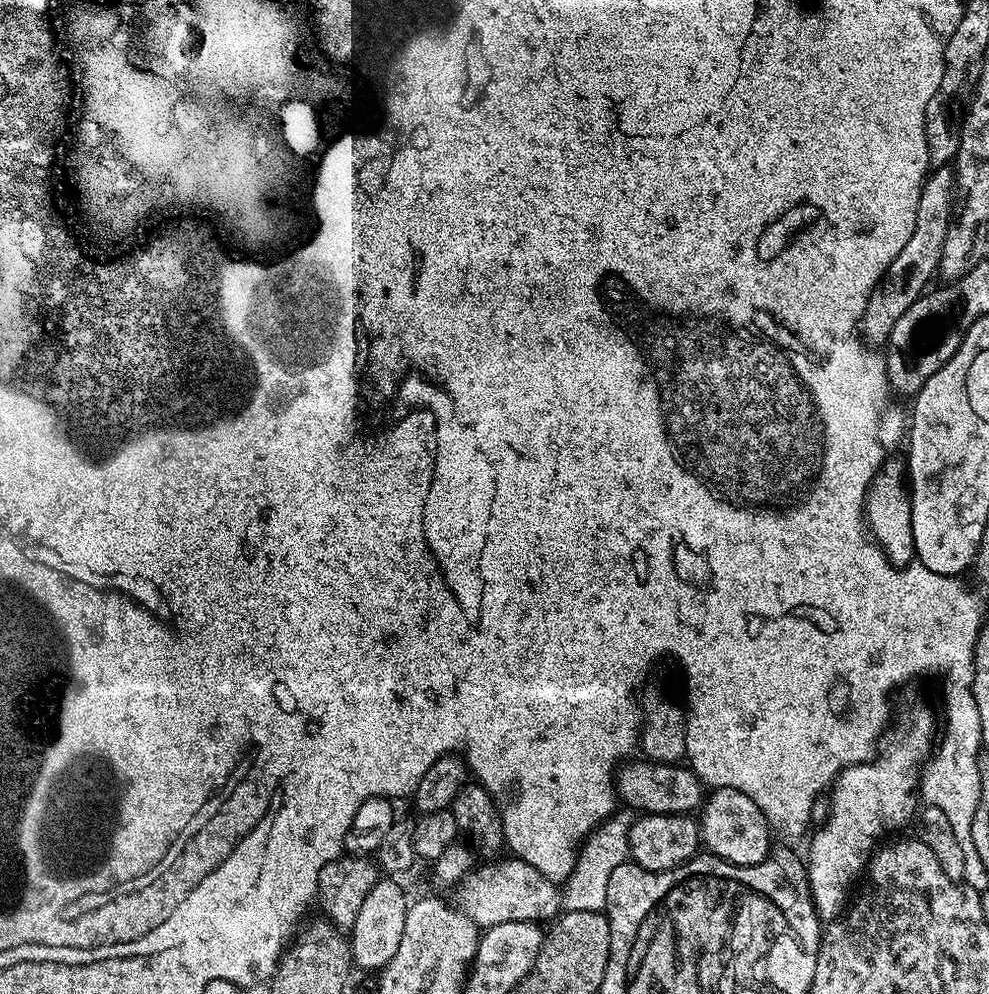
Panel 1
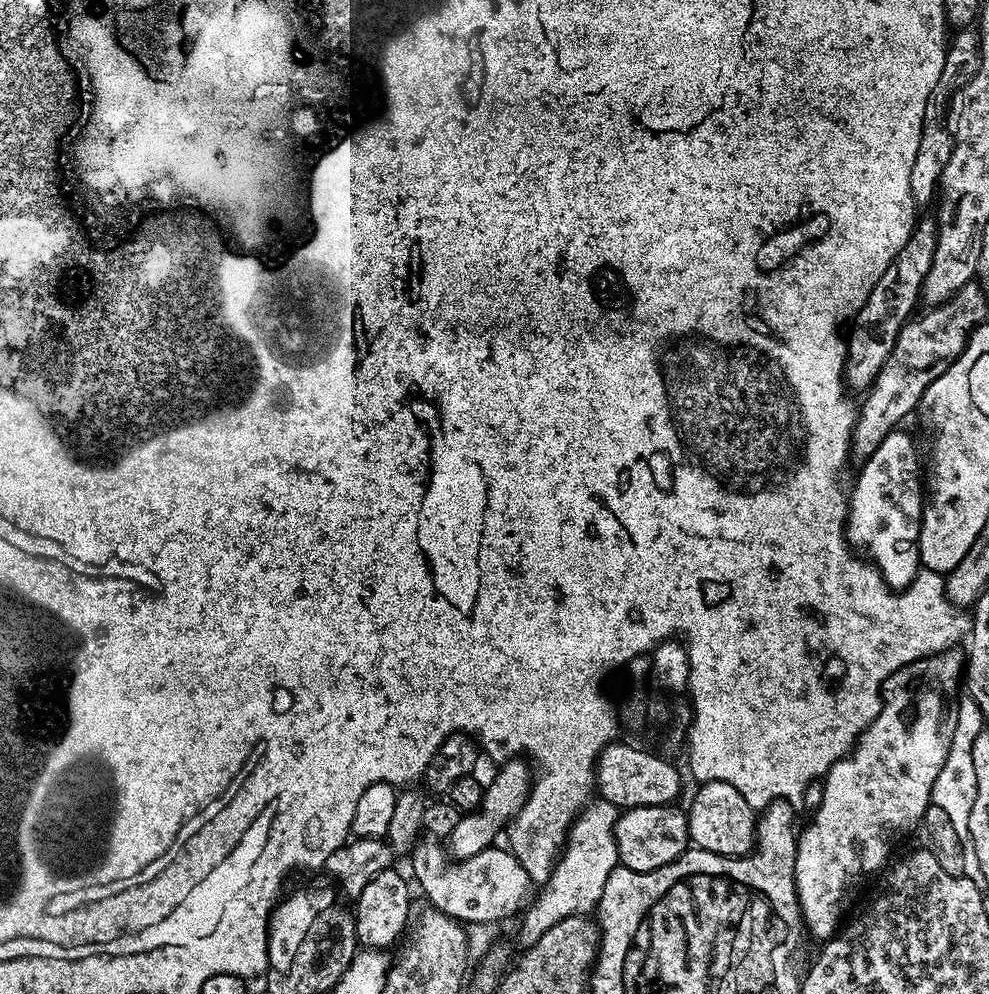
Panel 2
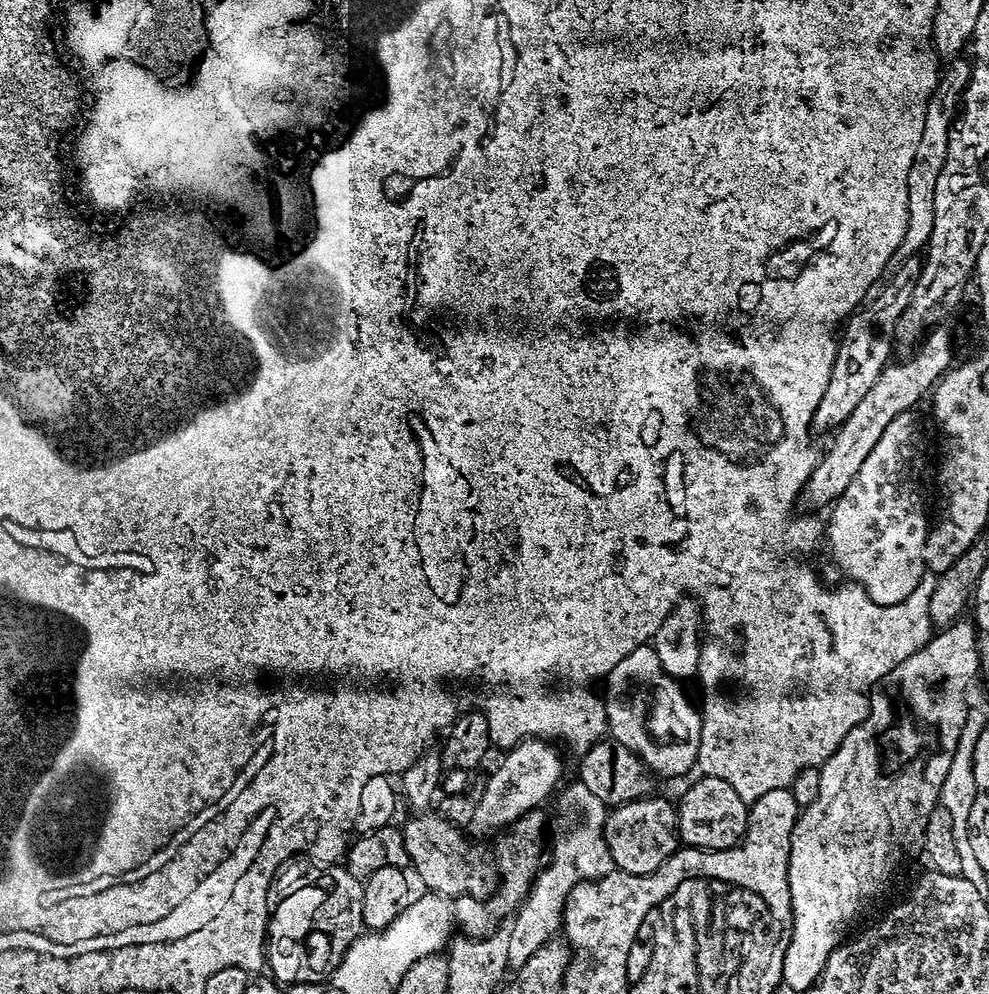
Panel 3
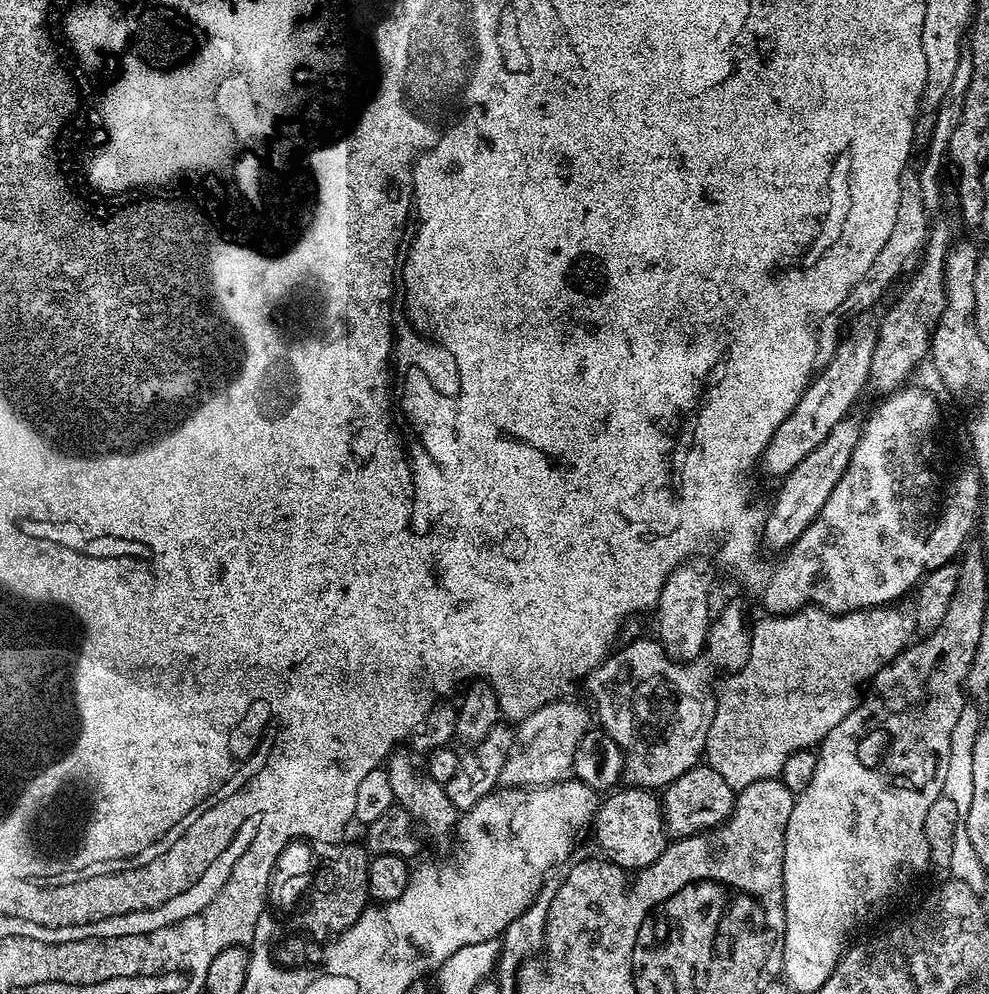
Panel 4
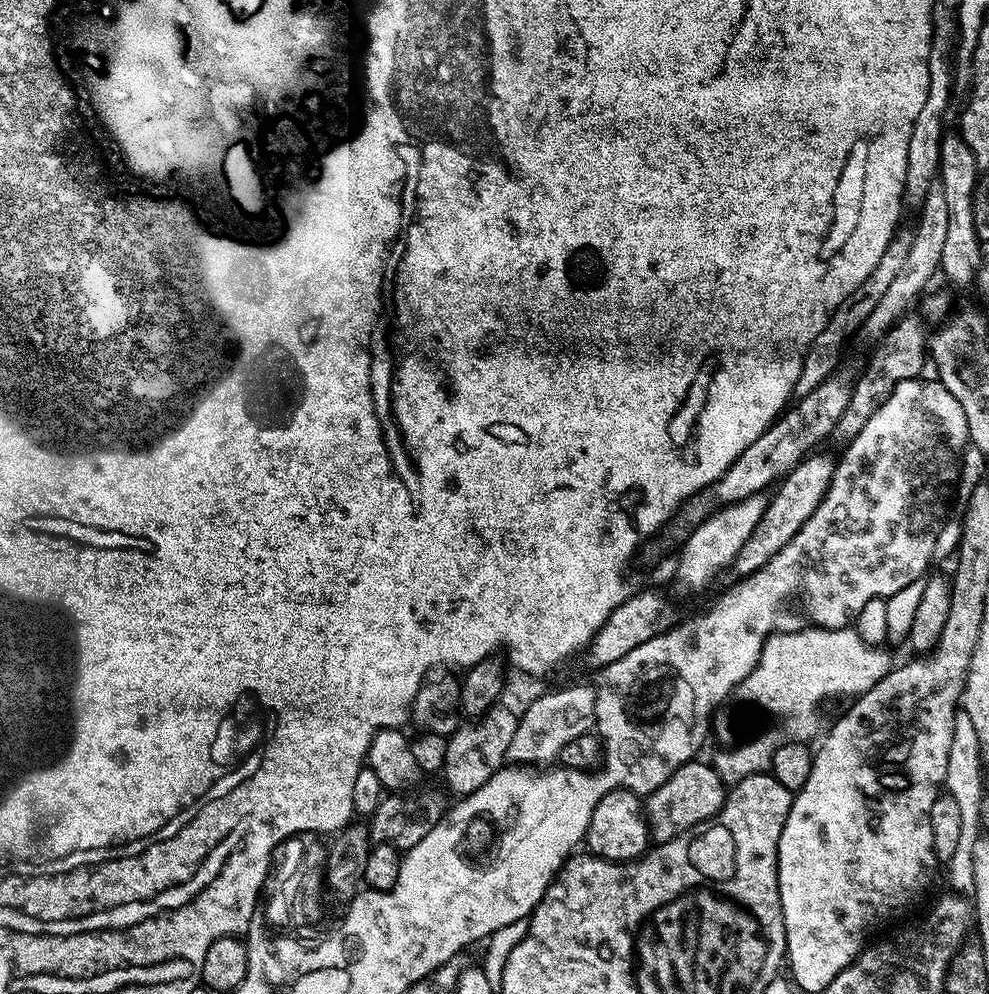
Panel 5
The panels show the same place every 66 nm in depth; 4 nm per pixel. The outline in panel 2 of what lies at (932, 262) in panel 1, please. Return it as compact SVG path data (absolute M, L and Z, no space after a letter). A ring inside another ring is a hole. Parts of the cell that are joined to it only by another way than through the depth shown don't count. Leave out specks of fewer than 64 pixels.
M921 215L917 219L912 237L906 242L906 246L902 246L902 250L898 250L894 262L886 266L886 274L878 278L874 290L870 290L866 302L852 317L846 332L848 357L844 360L844 374L849 389L867 390L872 387L890 350L894 350L894 342L901 326L917 311L916 304L921 299L926 270L930 270L930 262L934 262L934 246L938 242L936 226L937 221L933 217L931 220L930 217Z

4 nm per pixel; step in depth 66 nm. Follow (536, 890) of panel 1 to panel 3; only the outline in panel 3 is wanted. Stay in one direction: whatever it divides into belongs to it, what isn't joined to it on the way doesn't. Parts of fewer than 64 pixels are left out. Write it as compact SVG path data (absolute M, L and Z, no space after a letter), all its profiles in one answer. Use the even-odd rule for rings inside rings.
M416 814L413 820L408 820L402 824L404 833L404 845L408 855L408 864L410 868L420 875L423 886L429 892L439 892L442 896L470 896L473 900L484 900L489 894L496 891L498 887L498 872L494 867L494 860L489 856L471 856L468 853L468 844L464 841L464 836L457 825L445 820L439 814Z

